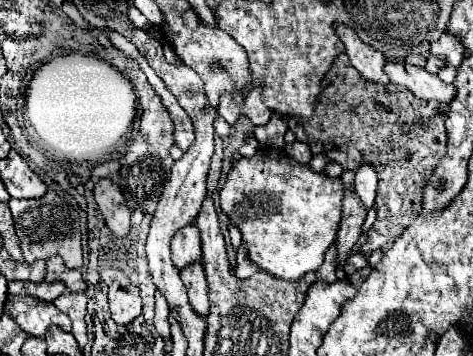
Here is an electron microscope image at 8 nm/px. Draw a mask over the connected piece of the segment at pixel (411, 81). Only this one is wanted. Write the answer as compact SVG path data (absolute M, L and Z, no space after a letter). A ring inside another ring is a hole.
M387 63L385 73L389 75L391 83L405 85L419 99L435 99L441 103L449 103L457 93L453 85L443 83L437 75L431 75L423 67L413 67L405 63Z

